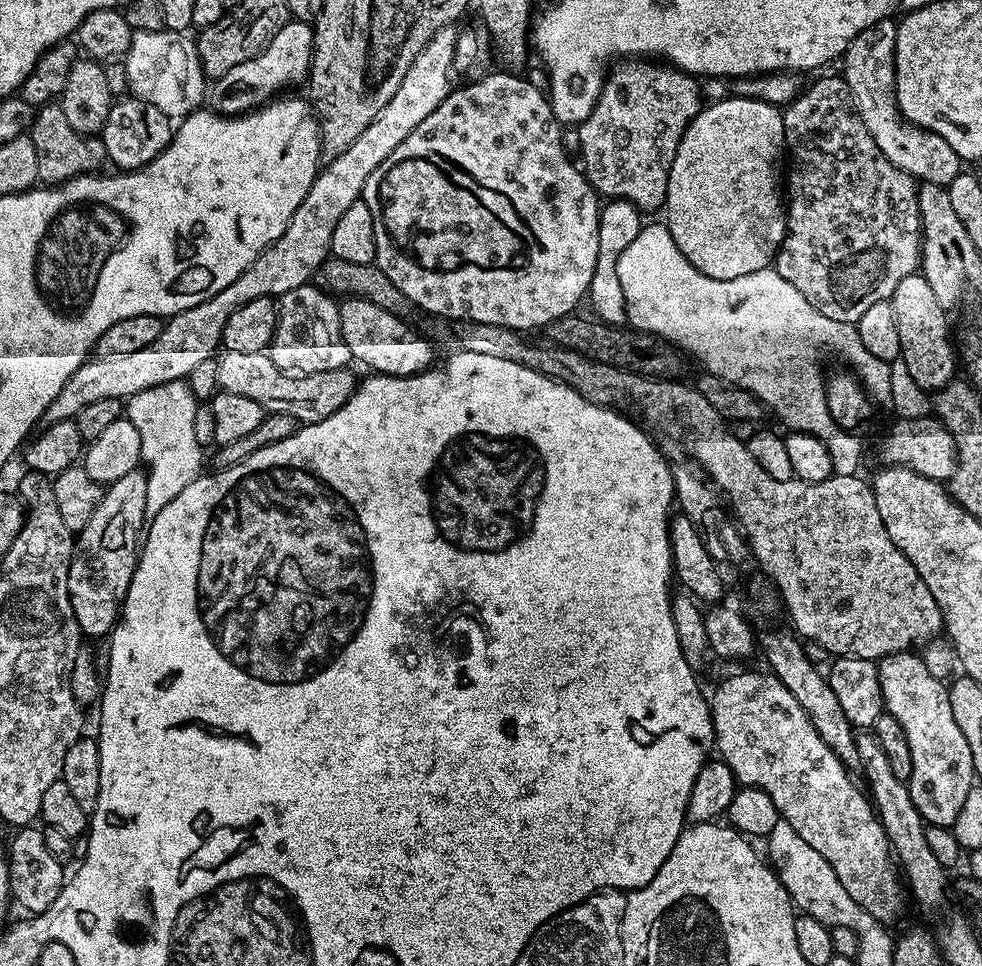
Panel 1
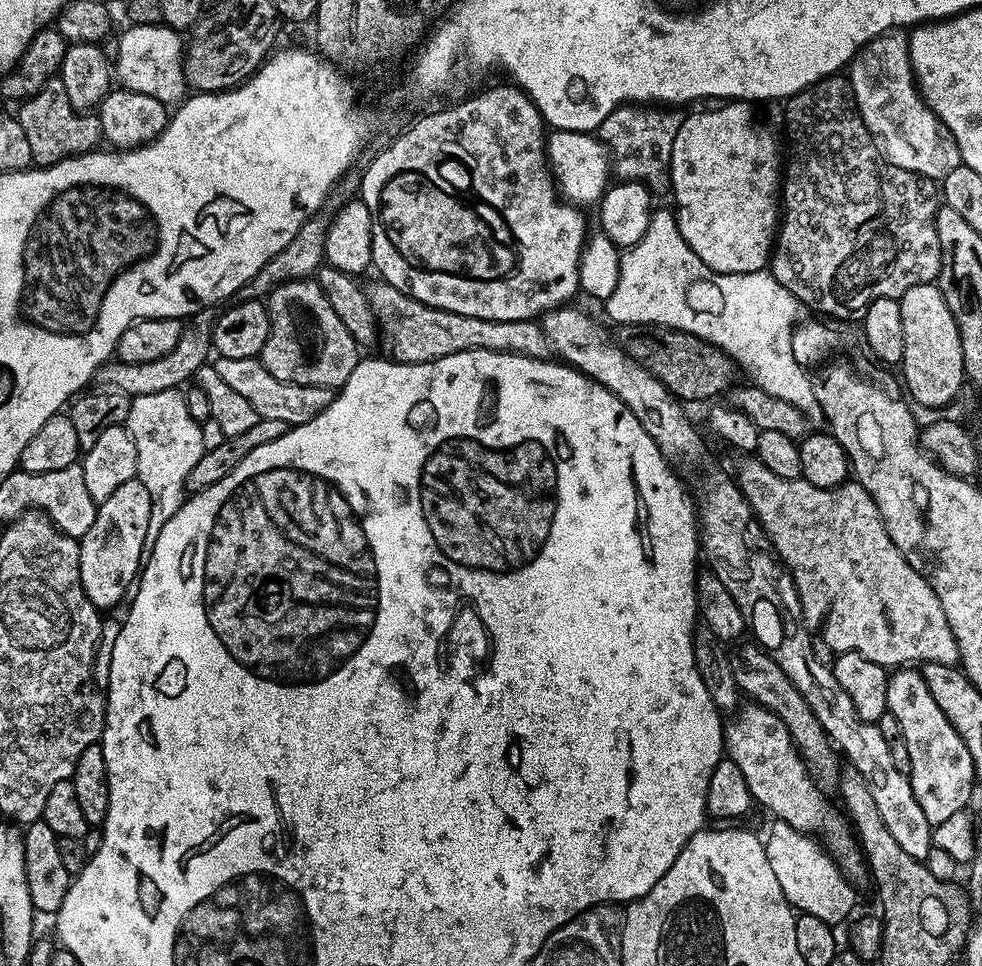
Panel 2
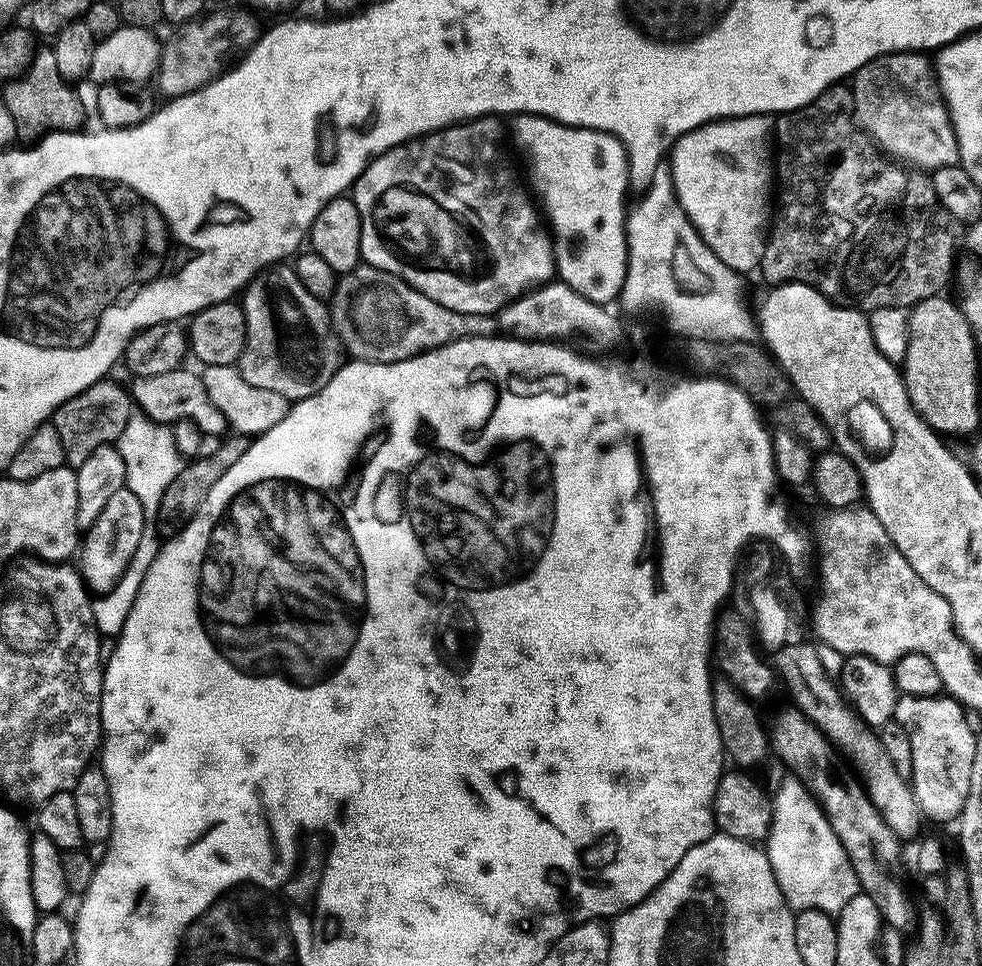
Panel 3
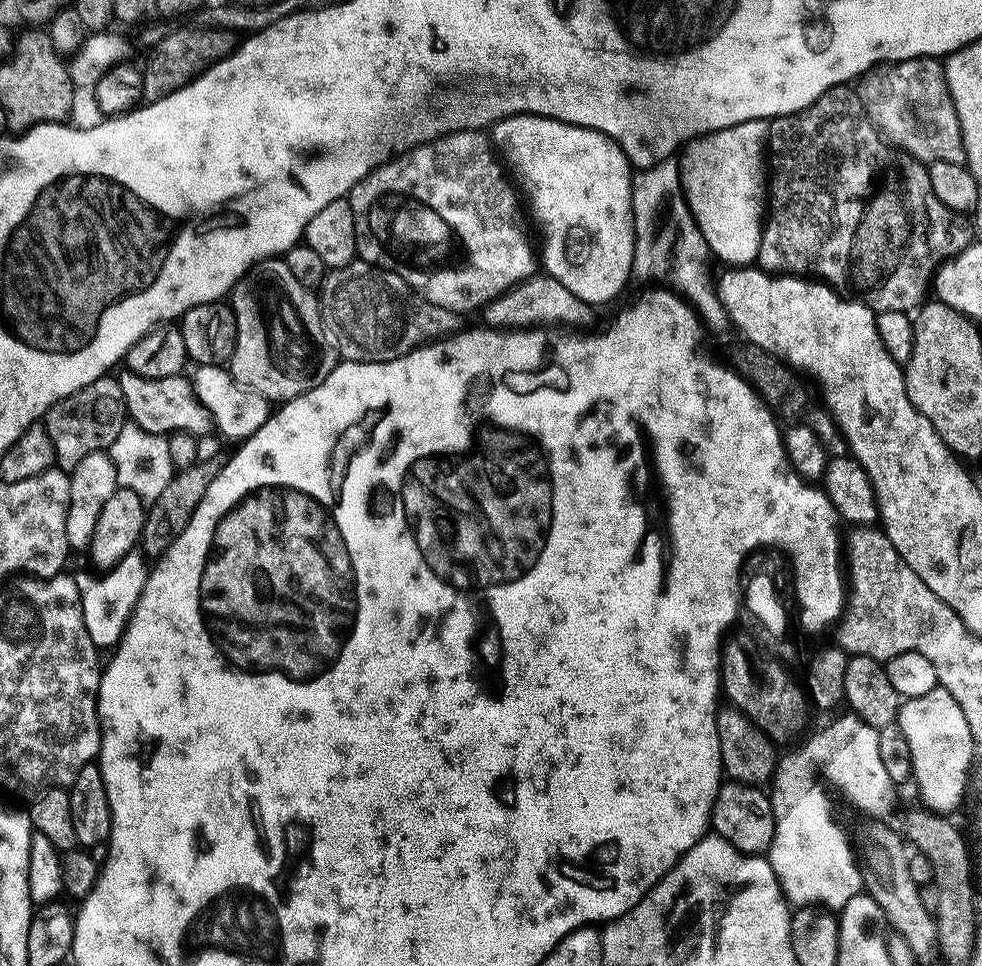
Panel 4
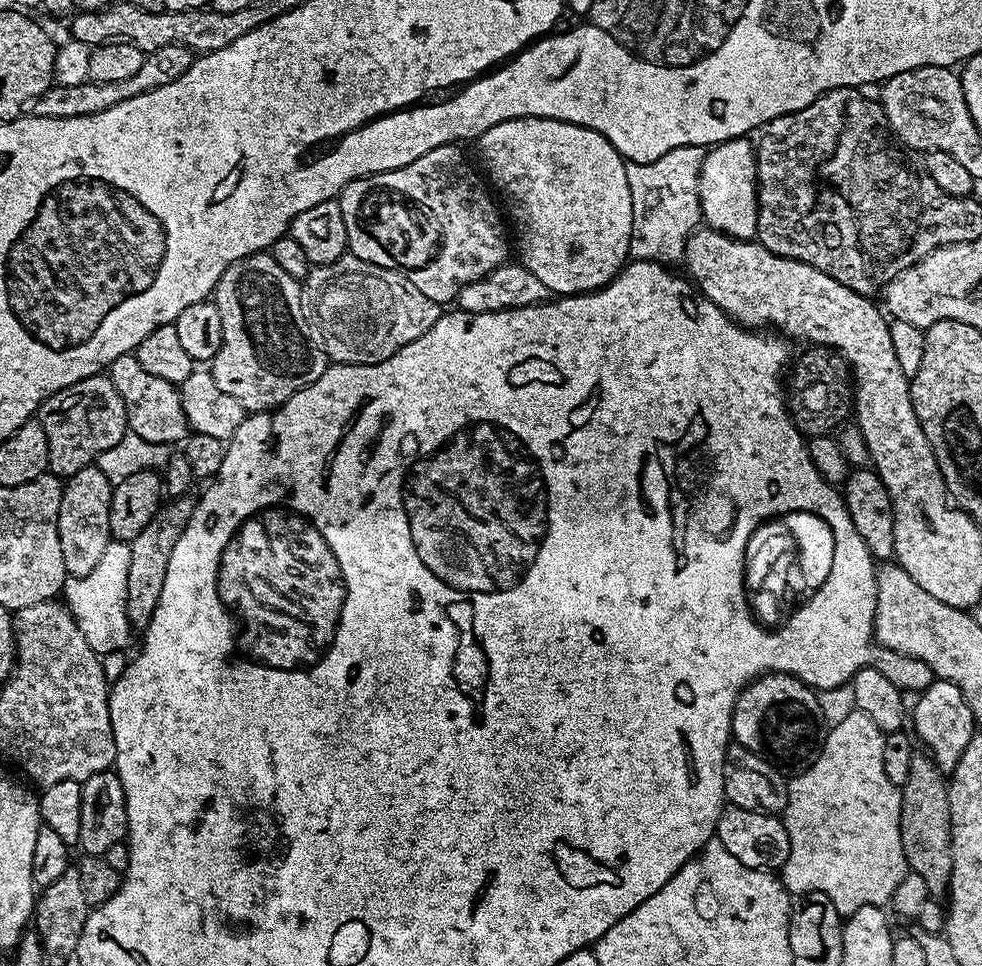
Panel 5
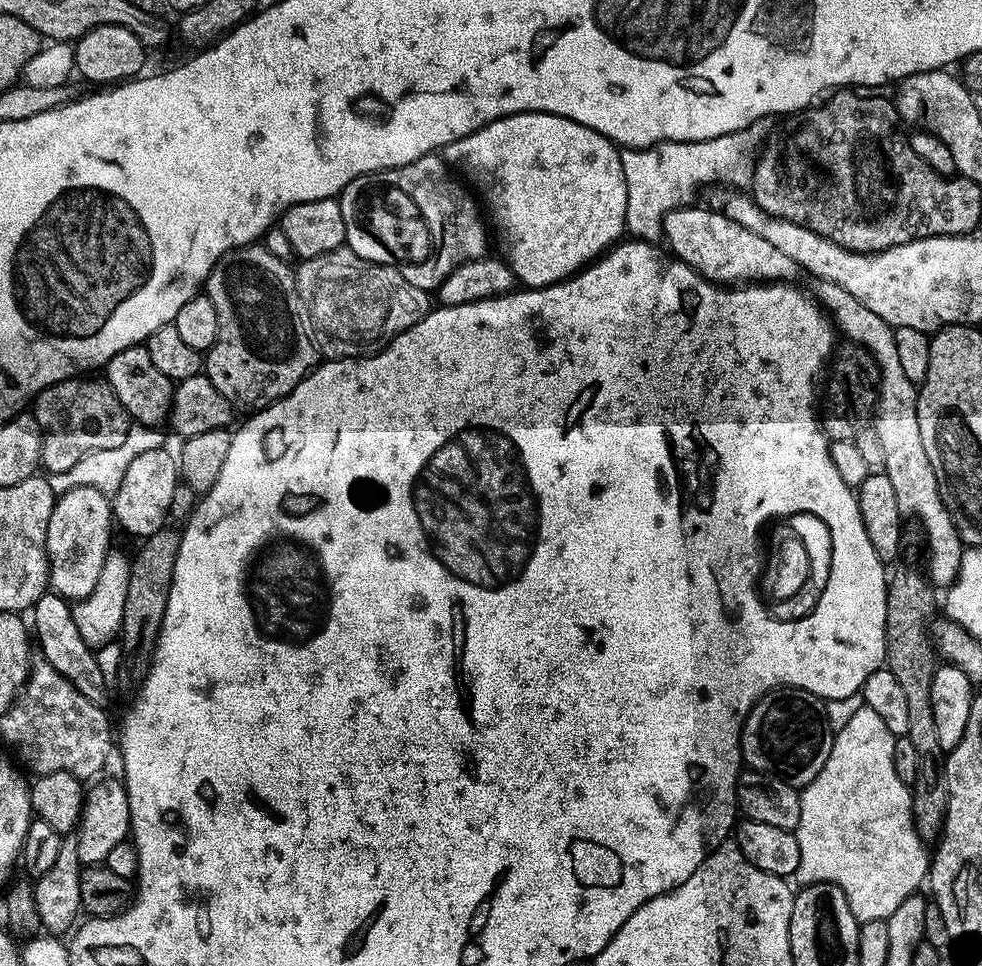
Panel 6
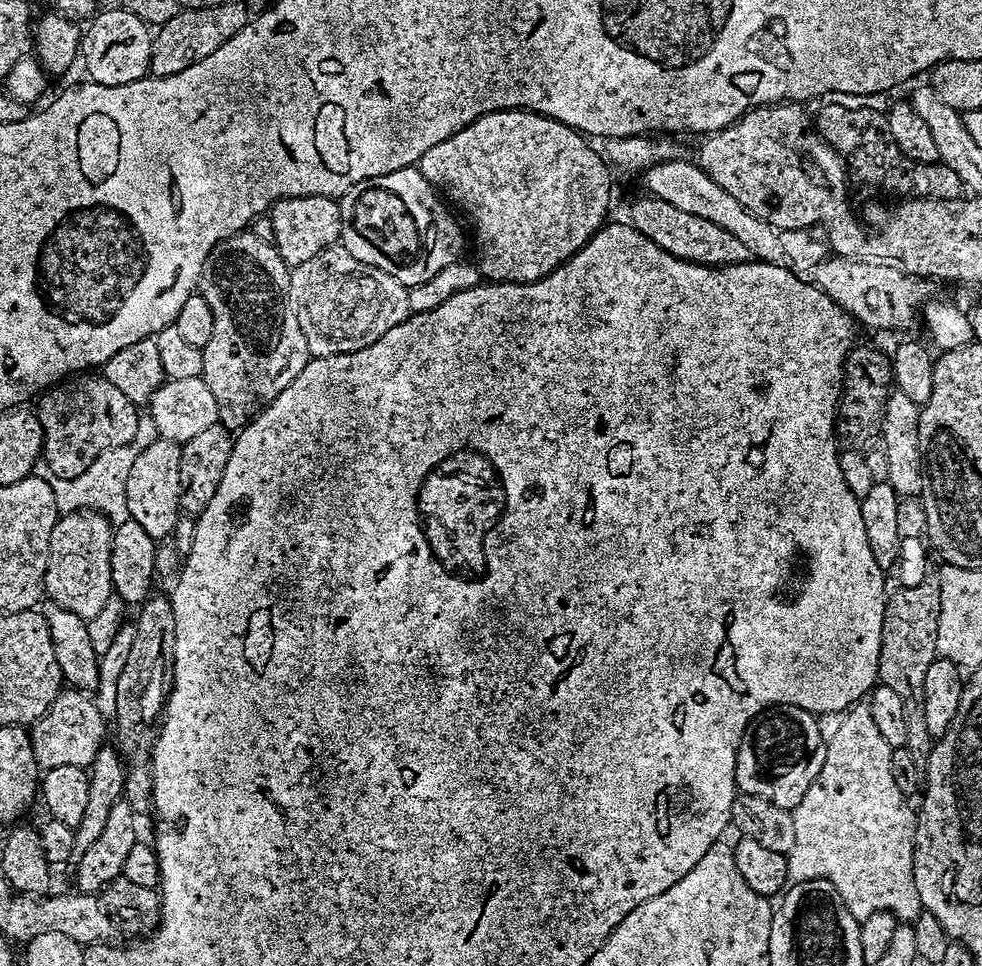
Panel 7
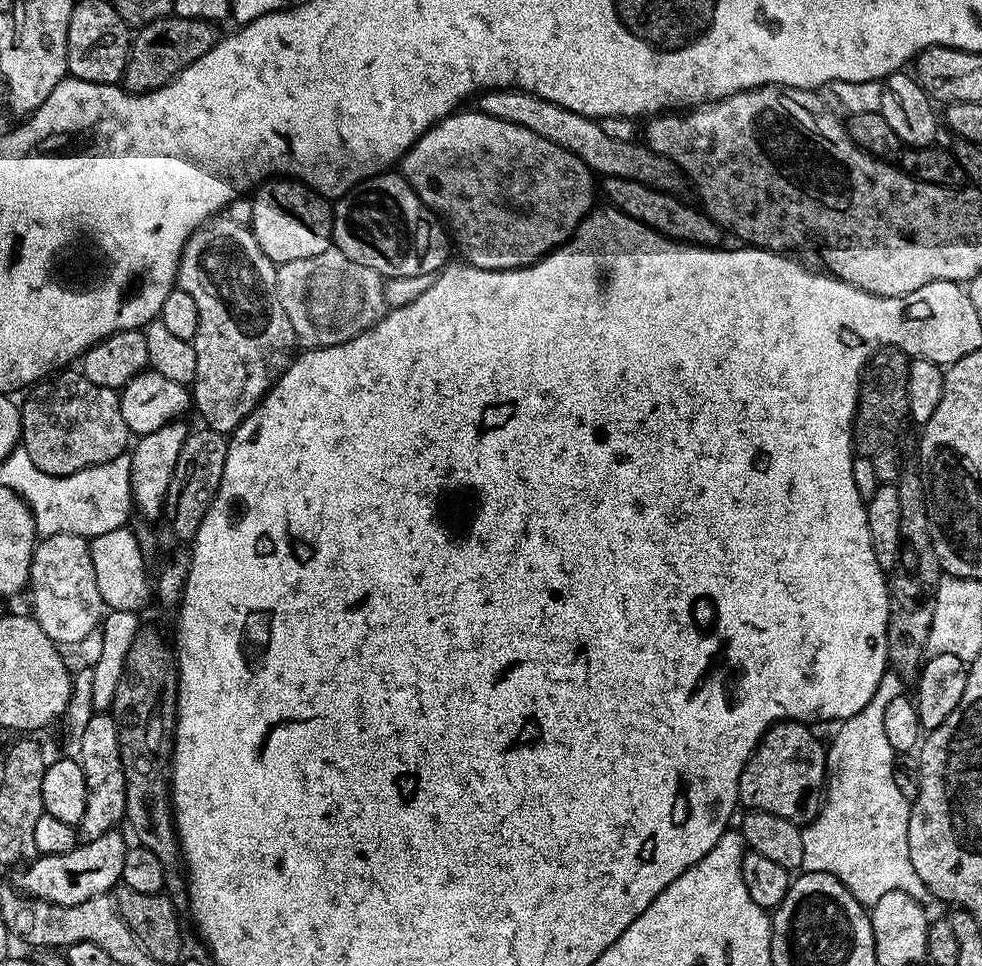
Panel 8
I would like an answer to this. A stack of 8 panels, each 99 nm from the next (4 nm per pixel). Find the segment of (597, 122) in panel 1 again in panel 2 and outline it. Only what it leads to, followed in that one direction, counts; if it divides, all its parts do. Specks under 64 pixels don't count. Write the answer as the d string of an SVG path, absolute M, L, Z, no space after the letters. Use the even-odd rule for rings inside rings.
M621 106L603 120L598 129L598 139L608 149L610 168L617 181L645 184L656 194L669 191L672 147L681 122L681 117L672 112L675 111L653 110L648 106Z

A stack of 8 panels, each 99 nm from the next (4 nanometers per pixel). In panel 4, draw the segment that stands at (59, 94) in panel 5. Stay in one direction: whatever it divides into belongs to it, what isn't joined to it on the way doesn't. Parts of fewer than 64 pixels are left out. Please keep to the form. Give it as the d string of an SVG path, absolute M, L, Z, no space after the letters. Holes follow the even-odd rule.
M180 28L169 36L164 36L156 44L156 49L148 56L148 65L142 68L142 96L145 101L161 100L171 92L189 84L193 78L212 67L217 60L223 60L237 47L238 36L234 32L222 32L217 28Z

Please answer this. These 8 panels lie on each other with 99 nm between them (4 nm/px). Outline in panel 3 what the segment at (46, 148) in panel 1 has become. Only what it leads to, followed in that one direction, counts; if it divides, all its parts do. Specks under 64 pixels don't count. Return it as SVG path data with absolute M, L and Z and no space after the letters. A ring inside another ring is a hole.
M52 50L37 51L36 58L28 71L11 84L3 85L2 103L14 118L17 137L21 141L39 141L49 132L74 132L84 120L84 104L71 83L58 72L55 54Z

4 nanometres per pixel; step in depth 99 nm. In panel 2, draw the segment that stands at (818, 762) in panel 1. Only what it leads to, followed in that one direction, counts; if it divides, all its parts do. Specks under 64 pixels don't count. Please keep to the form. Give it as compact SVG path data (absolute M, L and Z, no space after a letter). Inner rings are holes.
M751 702L745 703L735 716L736 721L729 723L724 729L724 751L727 759L732 760L738 770L742 770L742 778L746 778L746 786L753 801L769 808L776 820L785 820L801 832L820 834L824 828L823 839L849 881L857 882L863 876L865 879L866 860L849 821L843 815L840 817L832 813L832 808L824 797L827 796L825 789L820 787L804 765L784 723L773 712L767 712L760 704Z

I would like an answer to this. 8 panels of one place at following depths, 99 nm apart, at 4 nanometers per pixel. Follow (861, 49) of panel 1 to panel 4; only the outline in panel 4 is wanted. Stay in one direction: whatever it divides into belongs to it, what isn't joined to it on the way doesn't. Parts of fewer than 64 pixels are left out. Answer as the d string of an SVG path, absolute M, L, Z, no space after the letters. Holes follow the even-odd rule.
M919 56L913 60L897 60L877 64L875 68L871 68L859 77L858 91L866 115L899 151L925 162L942 160L959 164L965 163L964 131L960 129L960 118L956 113L951 90L948 88L944 64L939 59Z

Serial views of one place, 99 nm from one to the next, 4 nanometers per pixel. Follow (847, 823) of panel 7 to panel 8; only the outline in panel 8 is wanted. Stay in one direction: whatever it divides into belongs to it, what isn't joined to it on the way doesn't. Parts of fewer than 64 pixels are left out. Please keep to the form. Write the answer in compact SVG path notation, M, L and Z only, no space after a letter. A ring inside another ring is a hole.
M887 671L878 682L878 690L874 690L874 698L858 710L850 719L843 721L836 732L836 737L826 748L826 789L828 801L823 801L819 816L810 824L803 825L802 862L800 868L806 872L825 872L838 878L858 898L858 902L871 906L882 898L882 894L890 894L890 890L902 890L902 894L910 894L914 902L927 905L930 900L928 887L914 874L914 866L908 857L908 827L910 826L910 801L902 798L894 783L894 753L886 738L886 730L882 726L886 705L893 698L902 695L902 678L894 671Z

